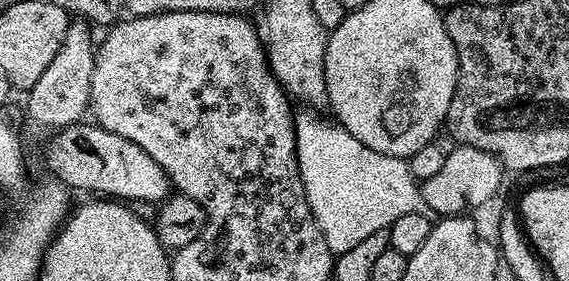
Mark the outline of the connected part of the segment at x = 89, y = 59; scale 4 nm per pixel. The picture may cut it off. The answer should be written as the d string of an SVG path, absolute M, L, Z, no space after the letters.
M74 19L68 27L64 43L52 62L28 91L28 121L36 129L61 131L77 124L90 104L92 69L95 67L96 43L92 41L91 26Z

